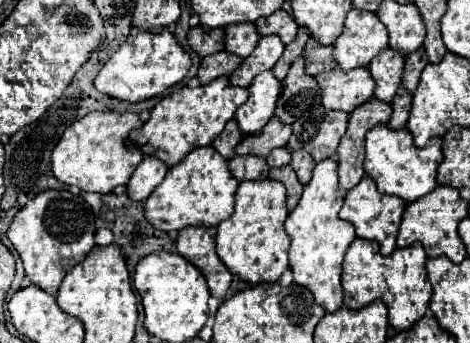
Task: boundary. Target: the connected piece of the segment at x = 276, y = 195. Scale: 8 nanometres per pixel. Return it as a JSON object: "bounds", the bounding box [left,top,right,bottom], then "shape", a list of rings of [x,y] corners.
{"bounds":[217,180,289,282],"shape":[[[245,180],[235,194],[235,212],[217,226],[217,254],[239,278],[255,282],[275,282],[289,268],[289,238],[283,230],[287,218],[285,186],[277,180]]]}

